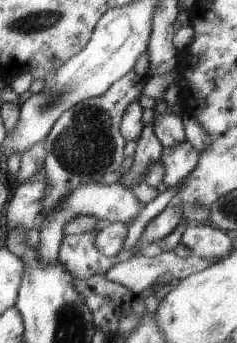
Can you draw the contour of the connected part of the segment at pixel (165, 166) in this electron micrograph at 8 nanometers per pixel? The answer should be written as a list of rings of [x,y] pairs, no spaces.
[[[182,140],[174,146],[166,146],[159,159],[162,164],[162,181],[166,188],[181,182],[195,167],[199,153],[188,140]]]

